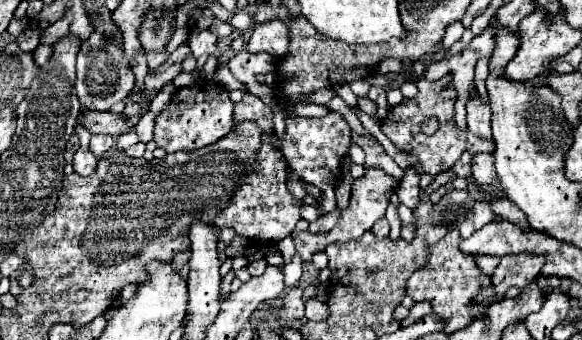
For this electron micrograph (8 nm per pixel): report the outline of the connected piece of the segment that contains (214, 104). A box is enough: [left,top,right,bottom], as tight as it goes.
[154,82,234,152]

